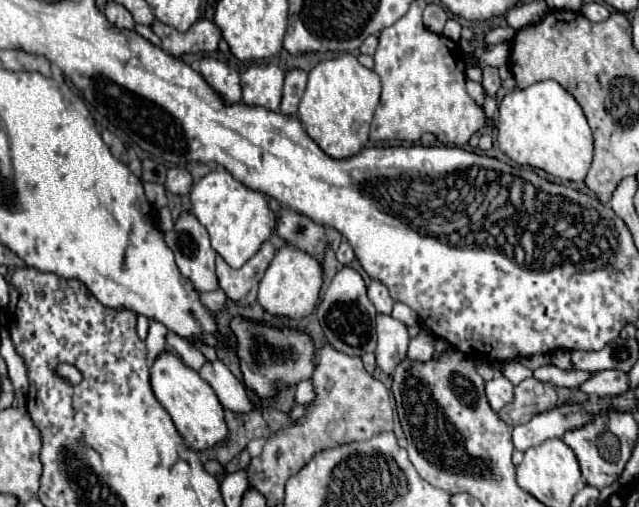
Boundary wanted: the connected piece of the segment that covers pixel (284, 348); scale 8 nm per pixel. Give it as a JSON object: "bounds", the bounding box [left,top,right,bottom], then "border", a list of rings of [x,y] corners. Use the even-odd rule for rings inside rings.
{"bounds":[231,317,315,397],"border":[[[233,317],[231,333],[237,339],[235,351],[239,357],[239,369],[243,375],[243,385],[251,389],[257,397],[277,397],[283,387],[297,385],[299,381],[311,379],[315,371],[315,345],[309,333],[297,331],[297,329],[279,329],[269,327],[259,321],[249,321],[245,317]]]}

